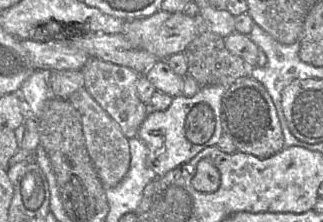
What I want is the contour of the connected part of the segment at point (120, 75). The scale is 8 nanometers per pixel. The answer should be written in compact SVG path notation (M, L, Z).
M91 57L81 69L84 87L103 110L119 125L128 139L136 137L138 130L147 116L146 104L137 94L137 81L140 74L131 68Z

